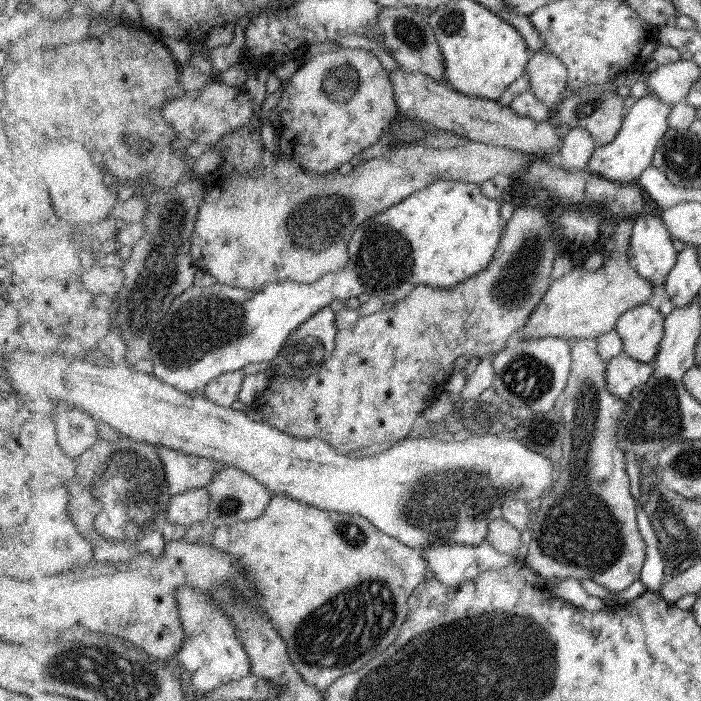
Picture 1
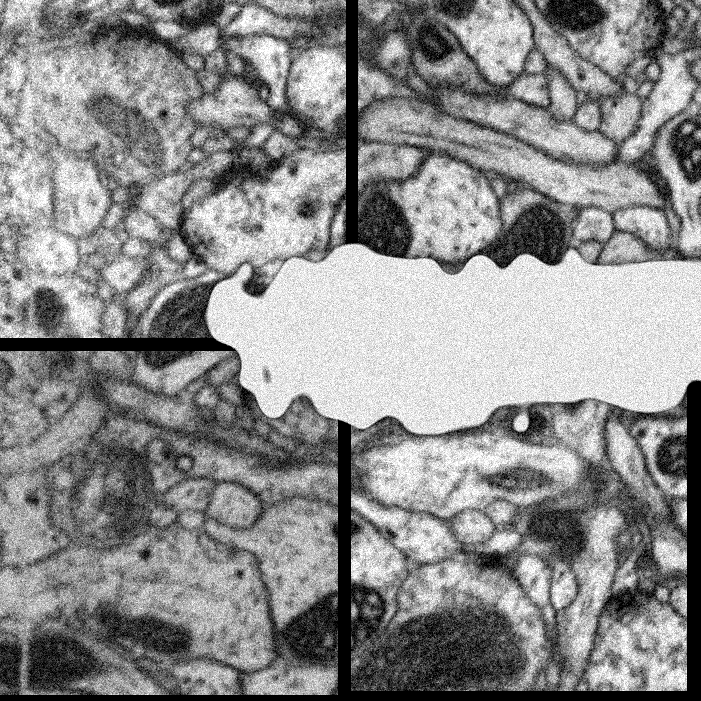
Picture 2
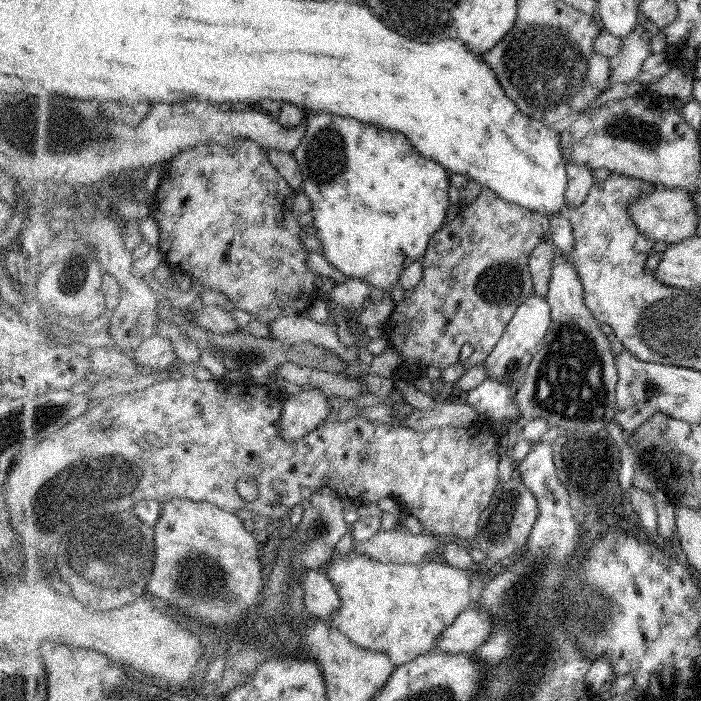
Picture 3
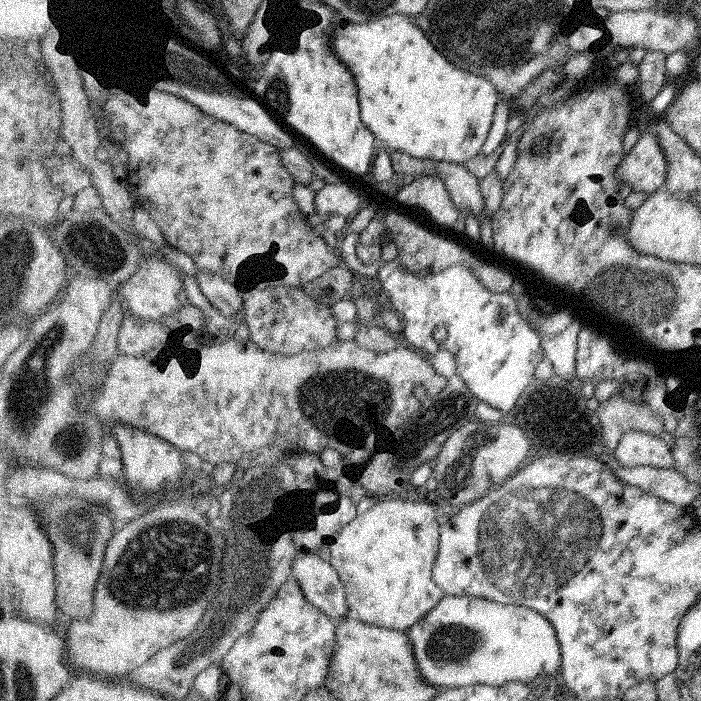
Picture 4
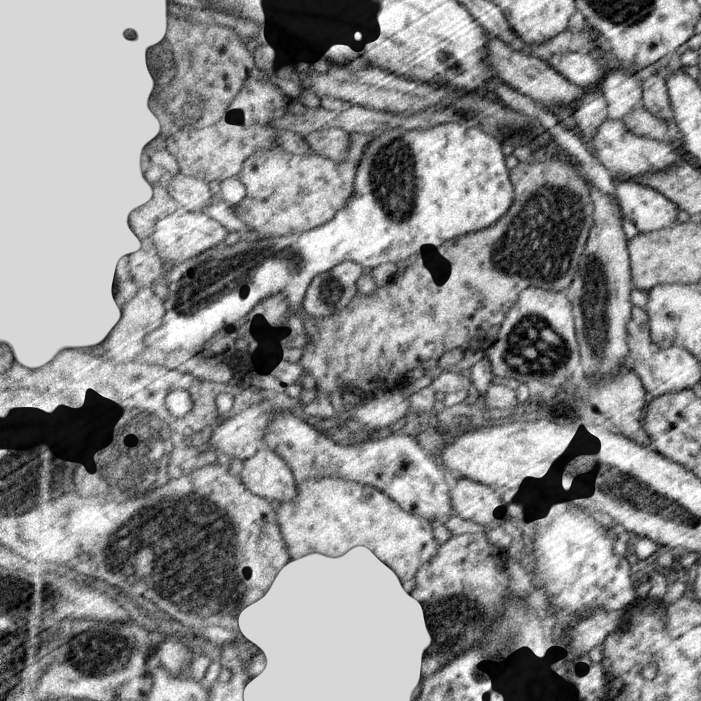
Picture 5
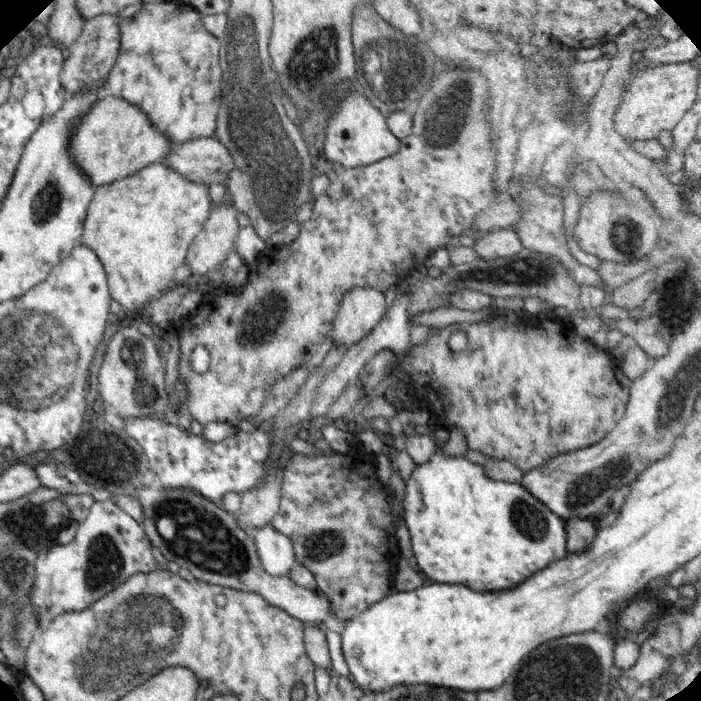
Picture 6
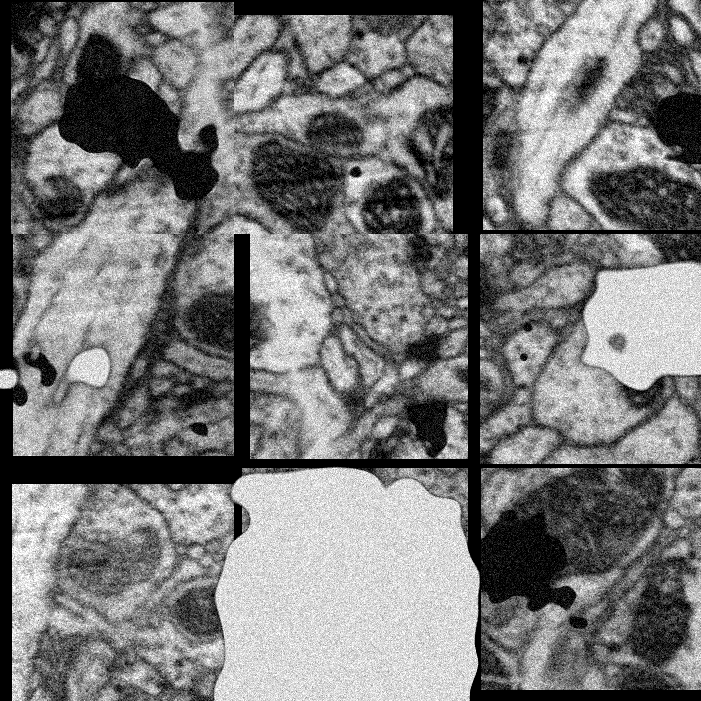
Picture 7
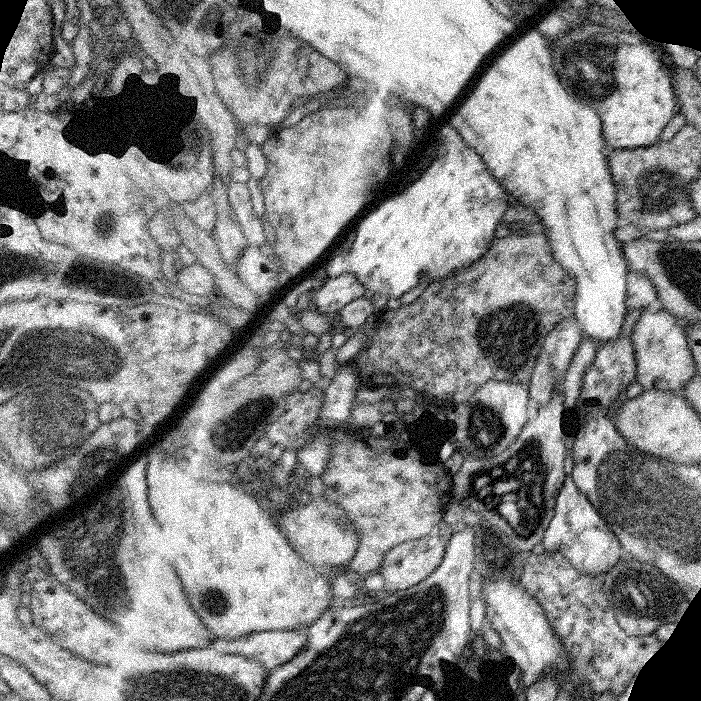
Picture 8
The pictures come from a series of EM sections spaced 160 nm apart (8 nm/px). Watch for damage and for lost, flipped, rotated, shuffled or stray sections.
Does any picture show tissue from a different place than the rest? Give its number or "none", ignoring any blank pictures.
none

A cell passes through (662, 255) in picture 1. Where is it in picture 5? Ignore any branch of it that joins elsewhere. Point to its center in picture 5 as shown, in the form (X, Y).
(651, 211)

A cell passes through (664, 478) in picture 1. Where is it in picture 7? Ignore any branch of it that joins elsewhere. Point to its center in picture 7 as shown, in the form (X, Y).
(527, 15)

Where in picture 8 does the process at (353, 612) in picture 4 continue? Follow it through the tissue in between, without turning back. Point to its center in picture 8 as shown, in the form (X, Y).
(236, 566)

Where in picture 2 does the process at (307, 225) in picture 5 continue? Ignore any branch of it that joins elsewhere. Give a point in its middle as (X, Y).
(255, 218)

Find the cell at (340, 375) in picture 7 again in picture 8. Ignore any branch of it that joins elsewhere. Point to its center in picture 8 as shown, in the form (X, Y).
(332, 297)

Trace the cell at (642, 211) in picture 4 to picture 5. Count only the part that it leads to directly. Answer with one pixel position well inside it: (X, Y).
(684, 253)

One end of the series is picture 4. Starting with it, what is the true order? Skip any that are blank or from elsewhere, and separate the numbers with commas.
4, 6, 3, 8, 7, 5, 2, 1

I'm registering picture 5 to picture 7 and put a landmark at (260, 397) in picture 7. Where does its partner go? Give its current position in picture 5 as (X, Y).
(312, 193)

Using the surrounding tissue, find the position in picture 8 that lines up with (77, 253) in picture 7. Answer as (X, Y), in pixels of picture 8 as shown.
(520, 62)

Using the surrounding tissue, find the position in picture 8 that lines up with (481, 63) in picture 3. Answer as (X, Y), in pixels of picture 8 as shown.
(607, 148)

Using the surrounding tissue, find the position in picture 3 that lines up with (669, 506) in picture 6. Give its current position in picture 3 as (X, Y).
(212, 52)

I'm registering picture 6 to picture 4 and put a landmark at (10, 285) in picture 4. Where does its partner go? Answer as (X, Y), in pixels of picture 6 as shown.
(603, 190)

